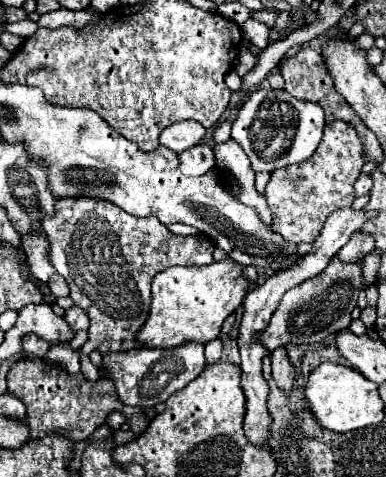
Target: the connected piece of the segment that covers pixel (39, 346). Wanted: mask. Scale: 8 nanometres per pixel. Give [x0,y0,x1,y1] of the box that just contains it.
[22,333,52,357]

